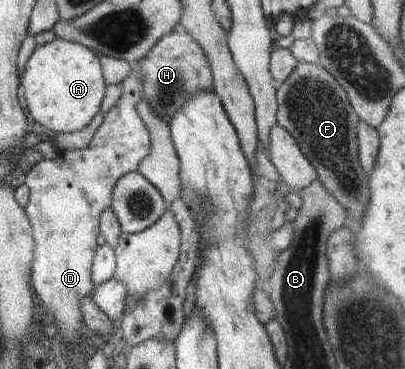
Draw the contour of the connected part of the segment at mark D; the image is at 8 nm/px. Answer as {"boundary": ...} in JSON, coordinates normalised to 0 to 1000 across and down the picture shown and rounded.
{"boundary":[[[336,203],[306,211],[301,257],[259,312],[217,398],[151,409],[138,431],[101,434],[62,474],[59,496],[74,512],[74,539],[59,572],[74,593],[84,642],[84,707],[79,707],[79,775],[114,843],[111,859],[128,854],[143,870],[148,897],[193,938],[198,913],[217,913],[198,843],[198,810],[225,805],[235,786],[227,772],[227,715],[240,678],[237,642],[249,631],[244,591],[274,561],[281,501],[304,474],[341,466],[351,431],[370,415],[370,363],[331,285],[348,282],[351,214]]]}

